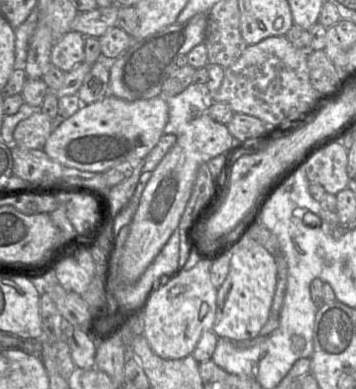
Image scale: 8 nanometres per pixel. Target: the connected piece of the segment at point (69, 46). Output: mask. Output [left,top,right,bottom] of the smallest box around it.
[51,30,85,73]

